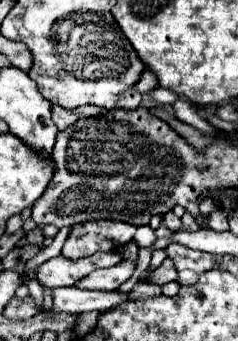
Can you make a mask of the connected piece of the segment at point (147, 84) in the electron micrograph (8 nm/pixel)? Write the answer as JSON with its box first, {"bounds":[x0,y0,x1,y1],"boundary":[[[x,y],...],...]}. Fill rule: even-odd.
{"bounds":[134,68,158,94],"boundary":[[[146,68],[146,70],[142,72],[142,76],[140,76],[140,80],[134,84],[134,90],[136,90],[136,92],[140,92],[140,94],[146,94],[146,92],[154,90],[156,86],[158,86],[156,76]]]}

